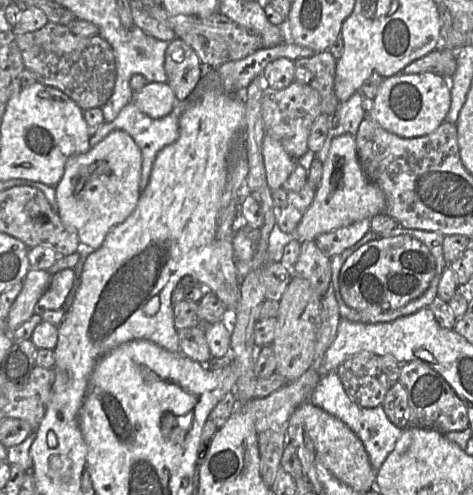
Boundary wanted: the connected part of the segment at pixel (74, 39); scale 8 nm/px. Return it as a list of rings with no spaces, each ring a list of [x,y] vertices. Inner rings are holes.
[[[48,21],[39,30],[17,34],[16,42],[25,67],[34,73],[37,81],[59,89],[83,111],[101,108],[111,97],[116,81],[116,61],[110,44],[99,35],[78,36],[67,26]]]

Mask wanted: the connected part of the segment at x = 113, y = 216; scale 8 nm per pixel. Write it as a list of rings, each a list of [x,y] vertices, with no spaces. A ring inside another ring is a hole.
[[[122,130],[111,131],[89,151],[66,163],[64,174],[54,187],[58,215],[65,227],[77,234],[83,249],[98,249],[107,233],[133,212],[140,196],[141,170],[140,148]]]

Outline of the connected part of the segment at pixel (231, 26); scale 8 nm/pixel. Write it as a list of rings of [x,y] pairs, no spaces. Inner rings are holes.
[[[215,12],[207,17],[195,15],[168,17],[167,26],[176,33],[176,38],[183,40],[195,51],[205,68],[217,69],[224,63],[245,58],[263,47],[256,34],[246,30],[220,12]]]

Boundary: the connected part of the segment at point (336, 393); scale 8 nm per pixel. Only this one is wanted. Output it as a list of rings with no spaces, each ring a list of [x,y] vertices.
[[[333,370],[322,376],[311,393],[309,403],[335,416],[345,423],[362,441],[369,456],[370,464],[377,473],[386,458],[395,448],[403,430],[391,423],[382,406],[364,408],[355,403],[345,392],[337,371]]]

